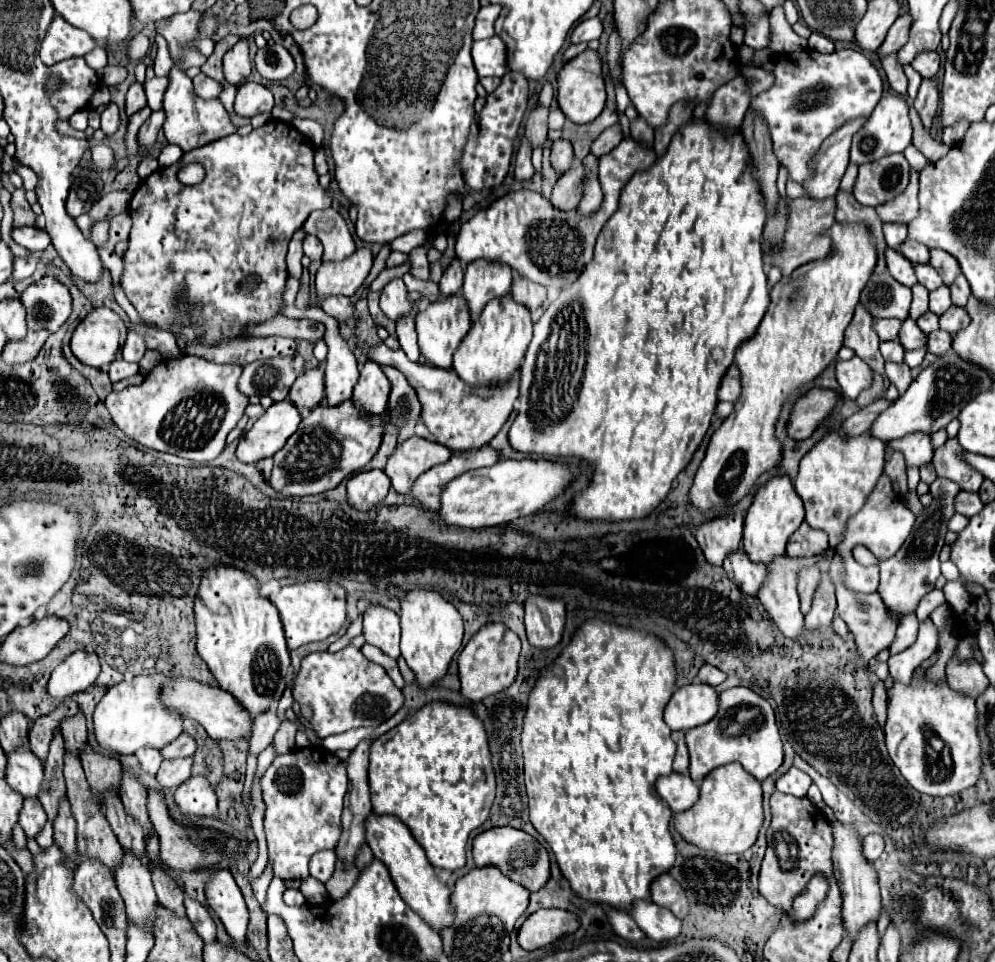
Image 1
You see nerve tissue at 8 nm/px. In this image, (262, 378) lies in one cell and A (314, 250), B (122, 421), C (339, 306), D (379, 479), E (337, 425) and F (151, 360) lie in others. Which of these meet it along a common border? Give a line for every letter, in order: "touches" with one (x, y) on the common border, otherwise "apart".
A: apart
B: touches (238, 387)
C: apart
D: apart
E: apart
F: apart

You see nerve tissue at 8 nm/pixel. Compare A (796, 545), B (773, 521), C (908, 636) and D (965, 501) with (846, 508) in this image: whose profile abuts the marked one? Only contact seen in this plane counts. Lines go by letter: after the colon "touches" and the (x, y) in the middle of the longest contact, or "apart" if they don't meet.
A: touches (820, 530)
B: touches (800, 498)
C: apart
D: apart

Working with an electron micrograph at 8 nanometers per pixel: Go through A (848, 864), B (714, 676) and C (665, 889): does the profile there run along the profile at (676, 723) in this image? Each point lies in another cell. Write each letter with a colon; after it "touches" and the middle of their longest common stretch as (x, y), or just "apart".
A: apart
B: touches (706, 683)
C: apart

